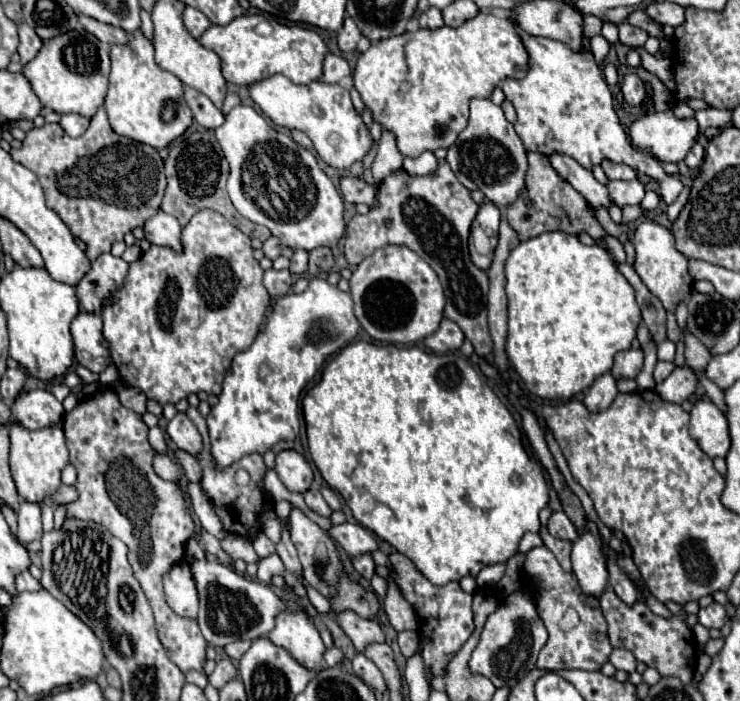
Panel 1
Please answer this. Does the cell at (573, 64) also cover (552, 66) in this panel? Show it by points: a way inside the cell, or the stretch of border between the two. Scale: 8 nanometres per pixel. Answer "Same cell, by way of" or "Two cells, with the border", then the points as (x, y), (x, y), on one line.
Same cell, by way of (563, 62)

